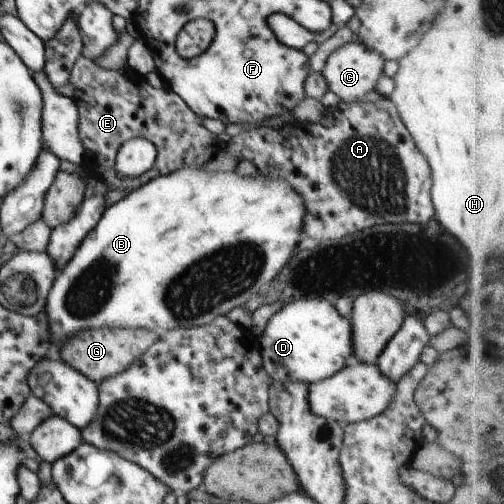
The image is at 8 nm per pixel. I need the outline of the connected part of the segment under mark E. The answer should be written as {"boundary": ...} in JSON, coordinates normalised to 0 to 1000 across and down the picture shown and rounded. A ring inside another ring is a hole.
{"boundary":[[[159,109],[143,133],[137,161],[147,171],[143,196],[157,218],[157,272],[169,294],[165,329],[179,351],[204,359],[216,377],[266,381],[304,353],[349,337],[405,333],[442,296],[437,274],[405,252],[401,234],[385,226],[353,187],[327,171],[306,175],[286,149],[254,131],[210,139]],[[268,274],[288,274],[306,286],[310,321],[274,353],[238,353],[228,323],[234,296]]]}

